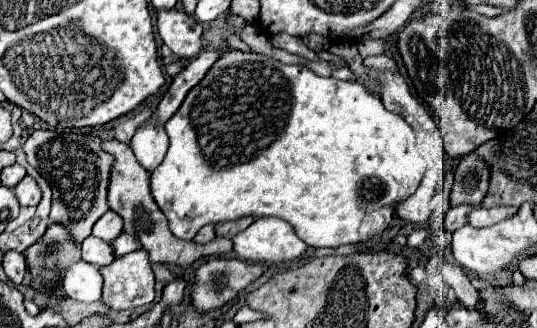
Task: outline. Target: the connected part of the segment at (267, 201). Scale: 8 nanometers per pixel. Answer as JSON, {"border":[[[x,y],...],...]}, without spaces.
{"border":[[[223,50],[221,58],[211,66],[209,74],[205,74],[205,78],[201,80],[201,88],[197,86],[189,90],[181,108],[165,124],[165,132],[169,136],[169,152],[165,160],[161,162],[161,166],[151,176],[151,192],[159,208],[165,212],[171,232],[183,240],[193,240],[193,236],[205,224],[219,224],[219,222],[229,222],[229,220],[237,220],[245,216],[253,216],[253,218],[275,216],[289,222],[295,228],[295,232],[311,248],[367,242],[379,236],[391,224],[393,208],[401,200],[413,194],[413,190],[419,186],[421,176],[425,174],[425,168],[427,168],[423,158],[423,148],[415,136],[415,130],[401,116],[387,112],[381,98],[371,94],[361,82],[357,80],[341,82],[337,78],[321,78],[315,72],[311,72],[307,66],[281,64],[279,60],[271,56],[255,54],[255,52]]]}

